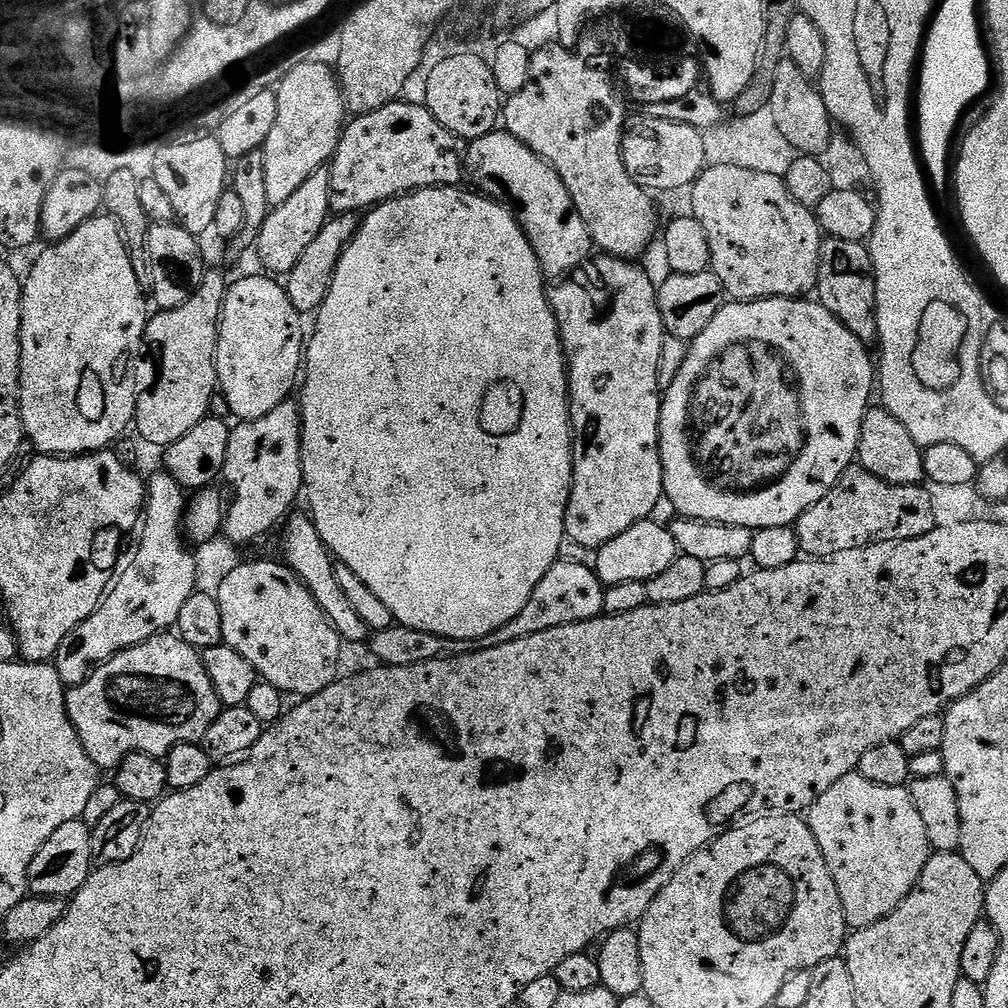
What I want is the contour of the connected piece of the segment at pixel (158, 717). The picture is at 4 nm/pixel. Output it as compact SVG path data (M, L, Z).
M161 634L152 636L146 642L142 642L133 648L127 648L125 652L119 652L113 656L111 660L105 660L89 675L87 680L83 680L81 684L69 687L66 692L68 698L68 717L70 722L75 726L78 738L82 742L82 746L86 750L86 754L94 761L97 768L101 770L115 770L119 768L130 754L141 752L147 756L155 756L157 758L167 757L168 752L176 744L194 744L203 741L206 730L210 730L210 726L220 716L222 705L218 694L214 690L214 682L210 682L210 674L206 674L206 666L204 665L203 655L195 648L190 646L184 640L181 640L176 634Z

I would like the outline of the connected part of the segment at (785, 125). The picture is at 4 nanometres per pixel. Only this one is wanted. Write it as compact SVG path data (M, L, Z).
M783 59L775 75L773 97L768 104L774 112L778 129L792 150L805 156L819 157L834 137L834 121L826 110L819 87L790 59Z

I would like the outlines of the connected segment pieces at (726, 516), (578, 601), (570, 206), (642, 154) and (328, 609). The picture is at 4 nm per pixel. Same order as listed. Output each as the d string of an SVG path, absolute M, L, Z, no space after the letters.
M772 296L768 300L742 300L725 303L724 307L718 310L718 314L714 314L714 318L710 318L710 326L706 326L706 330L702 330L702 334L698 334L698 338L694 338L688 344L688 353L682 362L682 370L678 370L674 382L670 382L670 386L663 389L660 402L660 461L664 475L664 496L667 503L668 500L672 503L672 508L676 511L677 517L685 520L705 520L708 524L733 524L753 530L766 526L792 526L799 520L803 512L810 510L810 506L822 502L822 498L826 498L826 494L830 494L830 490L836 485L838 478L842 478L844 471L853 467L854 461L857 459L858 438L862 434L862 418L868 413L870 407L868 399L871 396L873 399L874 396L874 360L873 357L872 360L868 357L868 352L864 349L867 348L865 341L859 340L854 334L850 334L850 330L846 330L846 326L842 326L842 322L838 322L838 318L834 318L834 314L830 314L830 310L826 310L815 299L808 299L812 298Z
M559 559L550 566L550 570L546 570L542 582L538 582L538 586L530 594L530 602L526 602L522 614L502 626L502 630L475 641L475 651L494 650L494 646L506 646L506 642L514 642L518 638L538 634L542 630L554 630L558 626L570 626L592 620L604 611L605 587L596 577L595 568Z
M503 130L486 134L467 145L466 172L469 177L473 176L476 179L475 187L483 195L499 200L501 204L516 213L516 221L520 223L520 229L526 234L530 246L534 246L534 254L540 263L540 270L549 281L559 282L571 277L577 268L582 268L588 263L594 252L590 230L586 222L582 222L572 201L570 190L566 190L566 182L562 182L562 178L556 171L538 154L534 154L530 146L518 142L518 138Z
M641 114L641 116L629 115L624 125L622 158L630 178L635 184L648 189L649 193L652 194L657 194L656 192L676 192L679 188L691 189L705 169L706 157L703 136L704 132L691 122L679 124L673 120L654 118L647 114Z
M289 515L283 525L283 528L285 527L283 563L287 564L292 569L292 573L307 586L310 594L318 602L318 606L324 611L326 618L332 623L334 630L345 645L360 644L364 639L365 643L369 639L370 629L366 626L366 622L362 622L362 618L358 618L358 610L350 606L346 594L342 594L342 586L338 586L338 578L334 578L336 569L334 557L322 542L316 529L316 523L312 521L311 515L296 515Z

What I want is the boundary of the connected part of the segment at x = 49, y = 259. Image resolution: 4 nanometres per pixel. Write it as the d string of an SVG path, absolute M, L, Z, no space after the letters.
M97 214L92 216L86 222L82 222L82 226L78 226L78 230L74 230L74 234L70 234L64 240L57 240L47 245L48 249L37 258L32 264L32 269L28 272L28 277L25 275L22 280L22 295L20 298L20 417L24 423L24 435L37 449L37 453L51 456L53 458L67 458L69 456L87 456L89 452L102 452L105 451L112 443L123 434L124 431L129 431L130 425L133 423L136 415L136 401L138 399L138 391L136 392L136 380L132 377L132 372L128 369L128 363L132 360L132 355L140 348L140 343L143 345L146 340L146 333L148 330L148 322L150 319L150 311L148 312L149 301L146 299L145 285L140 283L138 274L134 274L134 266L132 259L128 253L128 243L124 240L124 234L120 231L120 226L117 224L113 216L107 214Z

